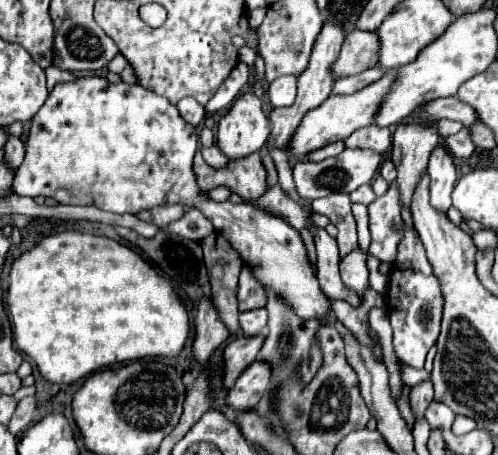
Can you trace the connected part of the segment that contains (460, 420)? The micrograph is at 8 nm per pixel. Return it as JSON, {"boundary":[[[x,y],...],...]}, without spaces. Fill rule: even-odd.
{"boundary":[[[456,415],[456,421],[452,425],[452,431],[456,431],[456,435],[462,435],[462,433],[468,433],[476,429],[476,421],[470,419],[470,417],[464,417],[464,415]]]}

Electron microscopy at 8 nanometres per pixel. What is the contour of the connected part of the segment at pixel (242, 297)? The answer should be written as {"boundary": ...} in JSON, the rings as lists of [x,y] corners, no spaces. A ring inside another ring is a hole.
{"boundary":[[[250,271],[240,273],[240,283],[238,283],[238,309],[240,311],[250,311],[266,305],[266,295],[260,287],[260,283],[254,279]]]}

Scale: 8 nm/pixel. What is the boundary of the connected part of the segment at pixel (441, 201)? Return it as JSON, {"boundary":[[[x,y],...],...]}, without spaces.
{"boundary":[[[444,147],[434,149],[428,165],[428,177],[430,177],[430,205],[440,213],[448,213],[452,205],[450,193],[456,185],[456,167],[450,153]]]}

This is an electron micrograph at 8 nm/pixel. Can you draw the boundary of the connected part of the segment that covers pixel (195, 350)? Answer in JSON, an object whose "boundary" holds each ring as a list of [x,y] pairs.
{"boundary":[[[208,299],[198,303],[198,313],[194,319],[194,341],[192,341],[192,355],[198,365],[204,365],[214,349],[218,349],[230,335],[224,323],[218,317],[218,311]]]}

